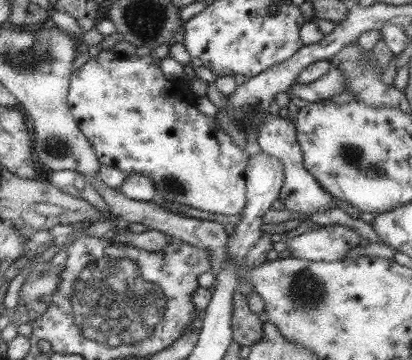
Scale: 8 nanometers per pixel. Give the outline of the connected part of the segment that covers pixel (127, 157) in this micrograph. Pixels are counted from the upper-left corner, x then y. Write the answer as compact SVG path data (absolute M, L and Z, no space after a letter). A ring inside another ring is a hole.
M100 51L97 56L89 59L82 66L71 71L66 101L69 112L72 114L77 128L83 133L83 136L86 136L87 142L91 144L91 148L93 148L93 152L95 152L95 156L97 156L97 160L99 160L101 165L116 168L127 177L139 174L139 176L151 178L151 184L155 186L157 198L161 198L169 203L177 202L179 204L185 204L185 206L191 206L191 208L205 210L205 212L212 212L213 214L241 214L243 205L245 205L245 183L243 174L250 154L237 147L237 145L231 141L231 137L215 123L213 117L203 115L195 106L189 106L189 122L187 122L187 116L185 116L187 110L185 110L183 92L179 94L179 92L175 90L173 82L169 82L168 79L163 77L159 69L159 64L161 64L161 60L155 58L155 56L151 58L146 57L144 59L136 56L123 57L111 51Z

